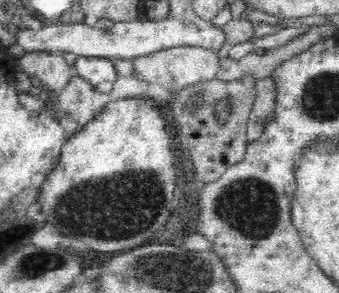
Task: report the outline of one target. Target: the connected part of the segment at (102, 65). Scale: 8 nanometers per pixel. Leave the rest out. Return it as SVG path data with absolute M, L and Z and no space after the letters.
M77 57L73 70L84 80L92 84L98 92L108 94L113 89L118 73L114 69L114 62L109 58Z

